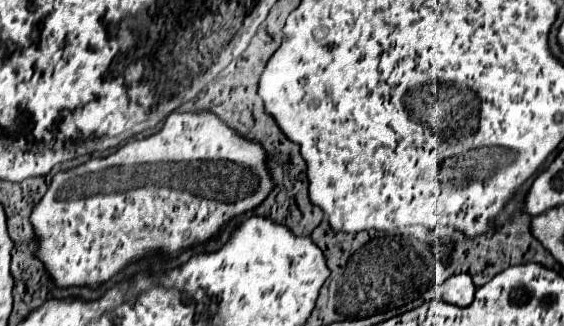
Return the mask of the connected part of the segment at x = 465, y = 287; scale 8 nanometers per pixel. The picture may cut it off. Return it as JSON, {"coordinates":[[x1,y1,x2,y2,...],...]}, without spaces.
{"coordinates":[[456,274,440,284,440,298,456,306,468,306,474,298,474,292,476,286,470,274]]}

